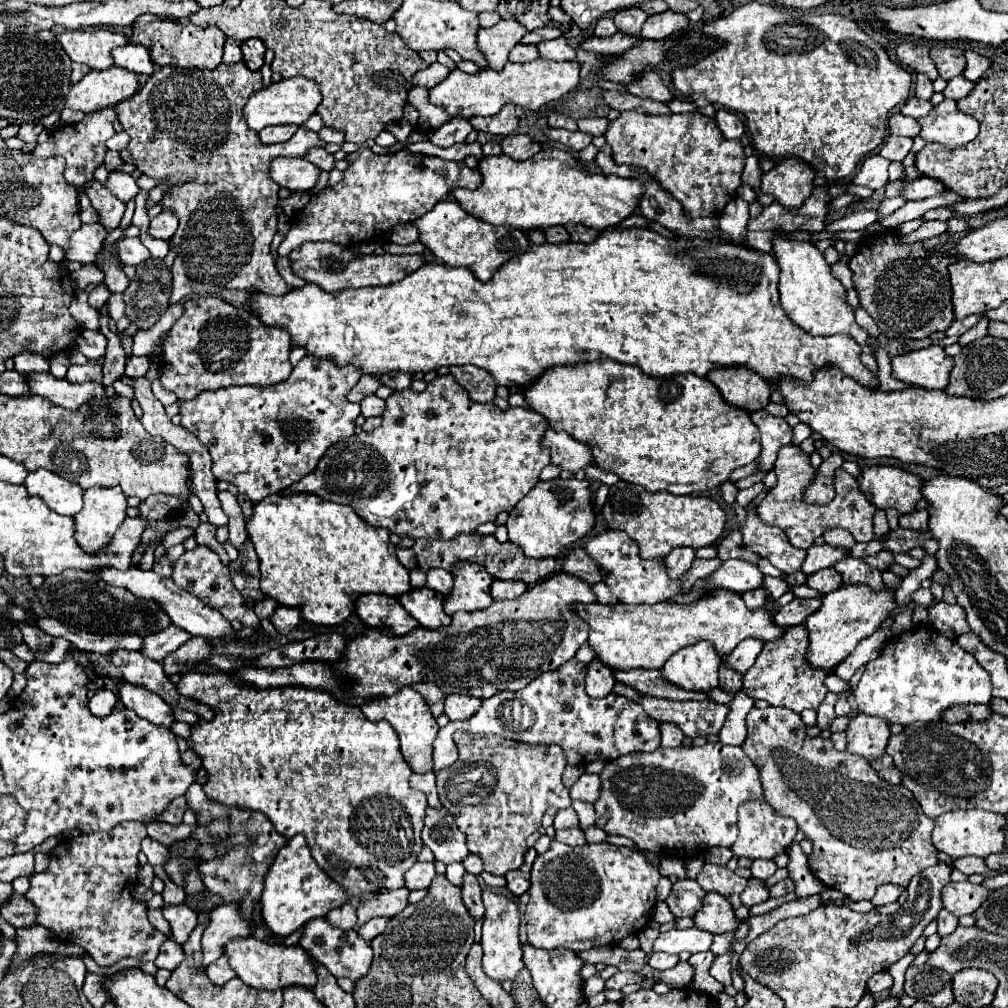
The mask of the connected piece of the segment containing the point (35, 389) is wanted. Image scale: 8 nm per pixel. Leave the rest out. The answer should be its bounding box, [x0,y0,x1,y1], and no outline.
[27,373,103,409]

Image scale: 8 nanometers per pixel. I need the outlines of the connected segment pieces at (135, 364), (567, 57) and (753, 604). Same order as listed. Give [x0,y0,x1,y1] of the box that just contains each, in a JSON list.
[[125,357,151,377],[537,37,575,61],[743,589,767,609]]

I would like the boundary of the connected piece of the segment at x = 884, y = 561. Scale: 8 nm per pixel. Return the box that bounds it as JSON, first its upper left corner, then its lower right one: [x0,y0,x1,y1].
[865,551,895,571]

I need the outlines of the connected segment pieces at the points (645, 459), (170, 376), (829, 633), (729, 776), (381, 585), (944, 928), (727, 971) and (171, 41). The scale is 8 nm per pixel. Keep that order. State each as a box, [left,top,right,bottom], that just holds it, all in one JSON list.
[[523,359,761,495],[161,295,291,401],[807,585,895,671],[595,741,763,855],[247,493,411,627],[937,909,959,939],[709,953,731,987],[131,15,225,69]]

